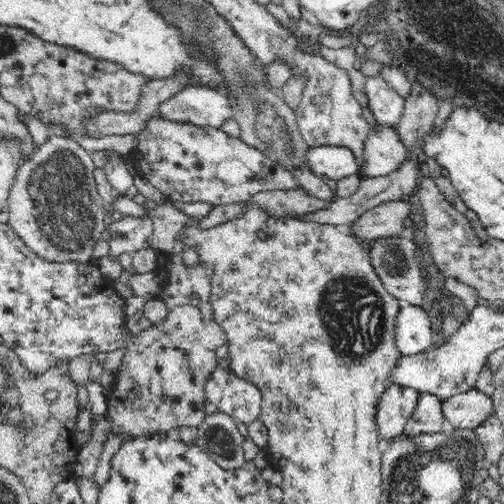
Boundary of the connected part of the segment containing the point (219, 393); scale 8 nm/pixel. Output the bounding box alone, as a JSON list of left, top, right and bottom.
[205,368,261,424]

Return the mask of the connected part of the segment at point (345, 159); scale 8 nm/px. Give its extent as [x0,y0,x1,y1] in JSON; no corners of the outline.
[306,146,357,182]

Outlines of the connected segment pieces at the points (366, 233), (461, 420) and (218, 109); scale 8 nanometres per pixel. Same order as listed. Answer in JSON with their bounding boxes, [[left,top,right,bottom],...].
[[351,201,412,240],[441,389,495,430],[156,86,234,128]]

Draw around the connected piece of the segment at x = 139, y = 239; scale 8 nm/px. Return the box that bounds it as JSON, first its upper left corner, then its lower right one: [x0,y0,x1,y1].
[106,215,153,261]

